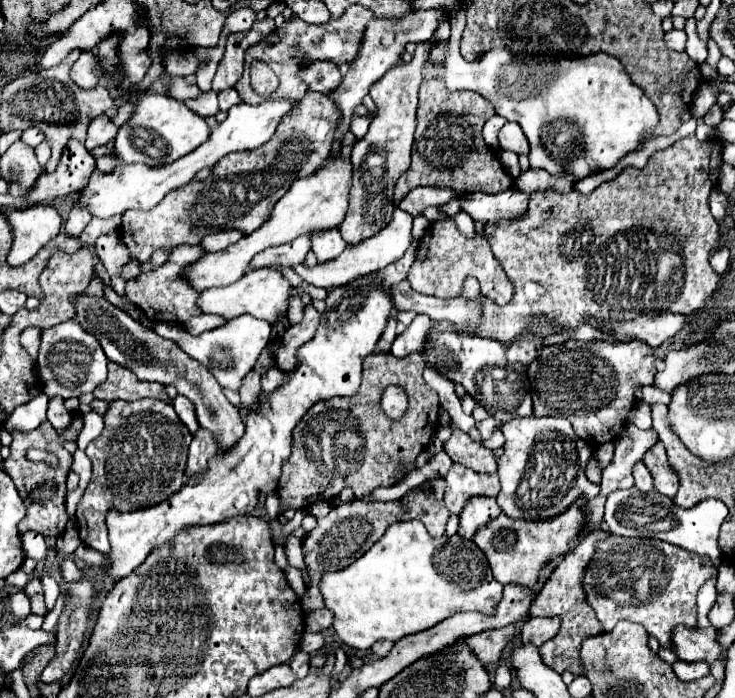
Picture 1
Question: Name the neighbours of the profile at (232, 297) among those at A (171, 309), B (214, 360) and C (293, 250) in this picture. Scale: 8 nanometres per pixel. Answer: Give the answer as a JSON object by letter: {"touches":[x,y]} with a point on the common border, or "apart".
{"A":{"touches":[197,302]},"B":{"touches":[253,317]},"C":{"touches":[260,267]}}

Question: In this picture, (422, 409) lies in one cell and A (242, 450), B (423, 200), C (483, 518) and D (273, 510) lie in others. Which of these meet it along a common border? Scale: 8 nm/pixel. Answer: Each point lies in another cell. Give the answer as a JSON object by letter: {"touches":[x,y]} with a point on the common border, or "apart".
{"A":{"touches":[310,407]},"B":"apart","C":"apart","D":{"touches":[280,499]}}

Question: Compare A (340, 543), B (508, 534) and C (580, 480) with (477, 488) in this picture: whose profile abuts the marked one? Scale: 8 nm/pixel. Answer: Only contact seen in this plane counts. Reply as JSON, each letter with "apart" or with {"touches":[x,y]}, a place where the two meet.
{"A":{"touches":[443,497]},"B":"apart","C":{"touches":[499,483]}}

